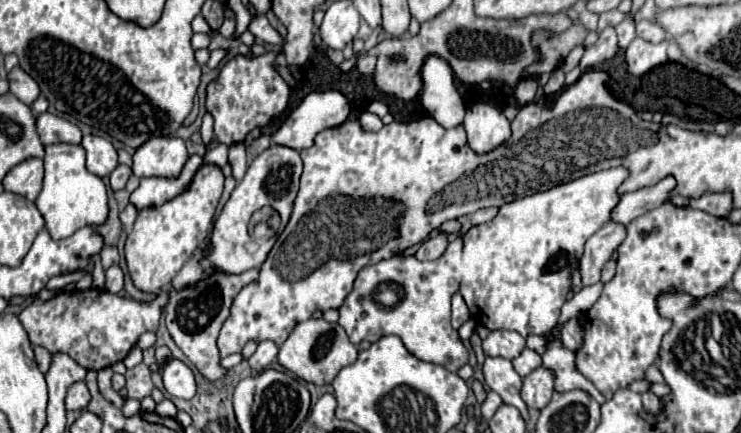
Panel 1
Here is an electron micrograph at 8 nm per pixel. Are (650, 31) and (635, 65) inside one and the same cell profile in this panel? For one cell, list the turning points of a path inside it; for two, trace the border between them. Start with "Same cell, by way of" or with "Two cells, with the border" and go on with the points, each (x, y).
Two cells, with the border (638, 36), (641, 39), (644, 39), (645, 41), (654, 44), (659, 44), (663, 41), (669, 40)

